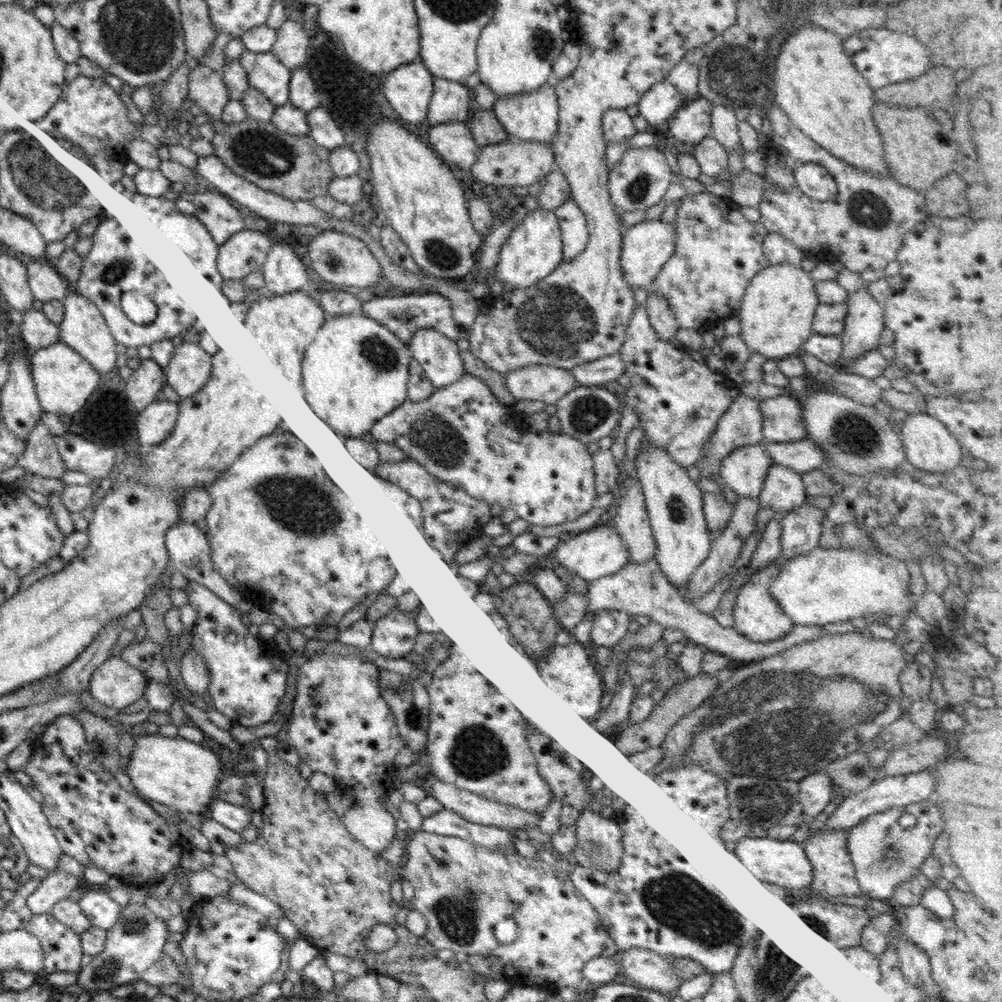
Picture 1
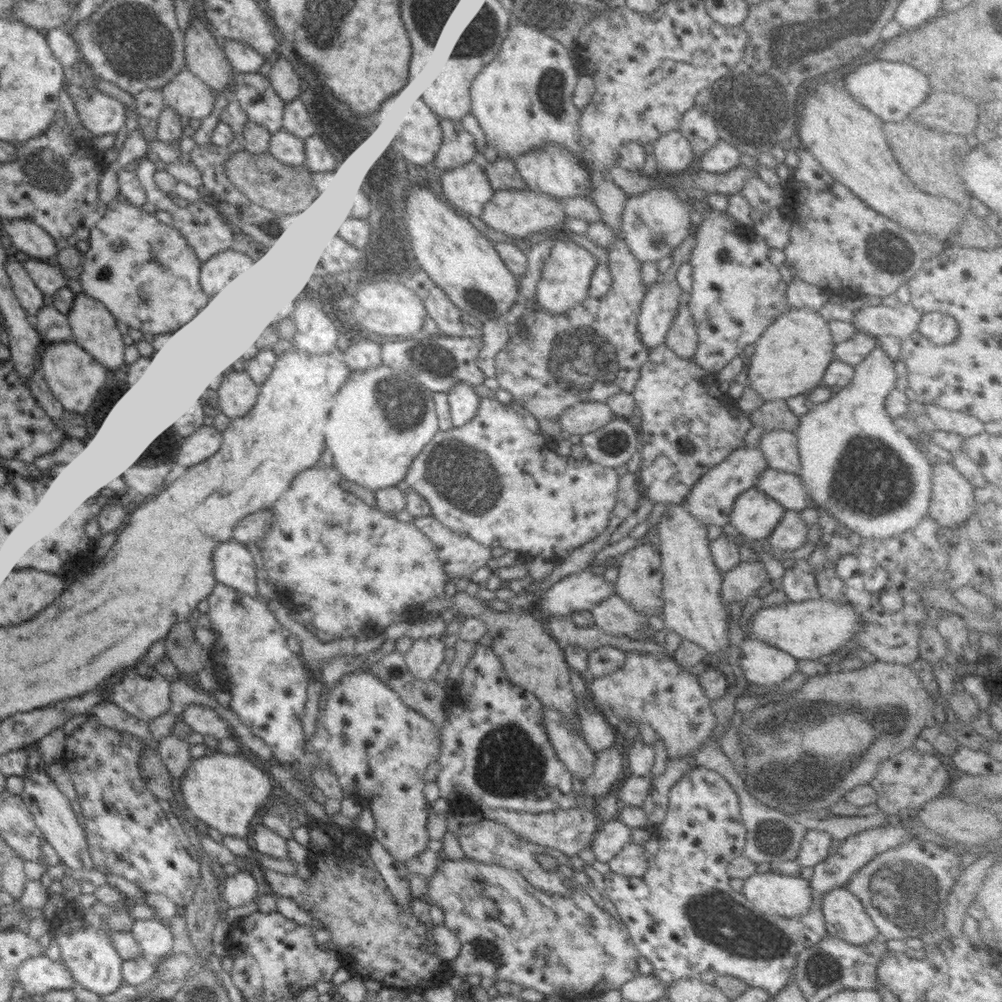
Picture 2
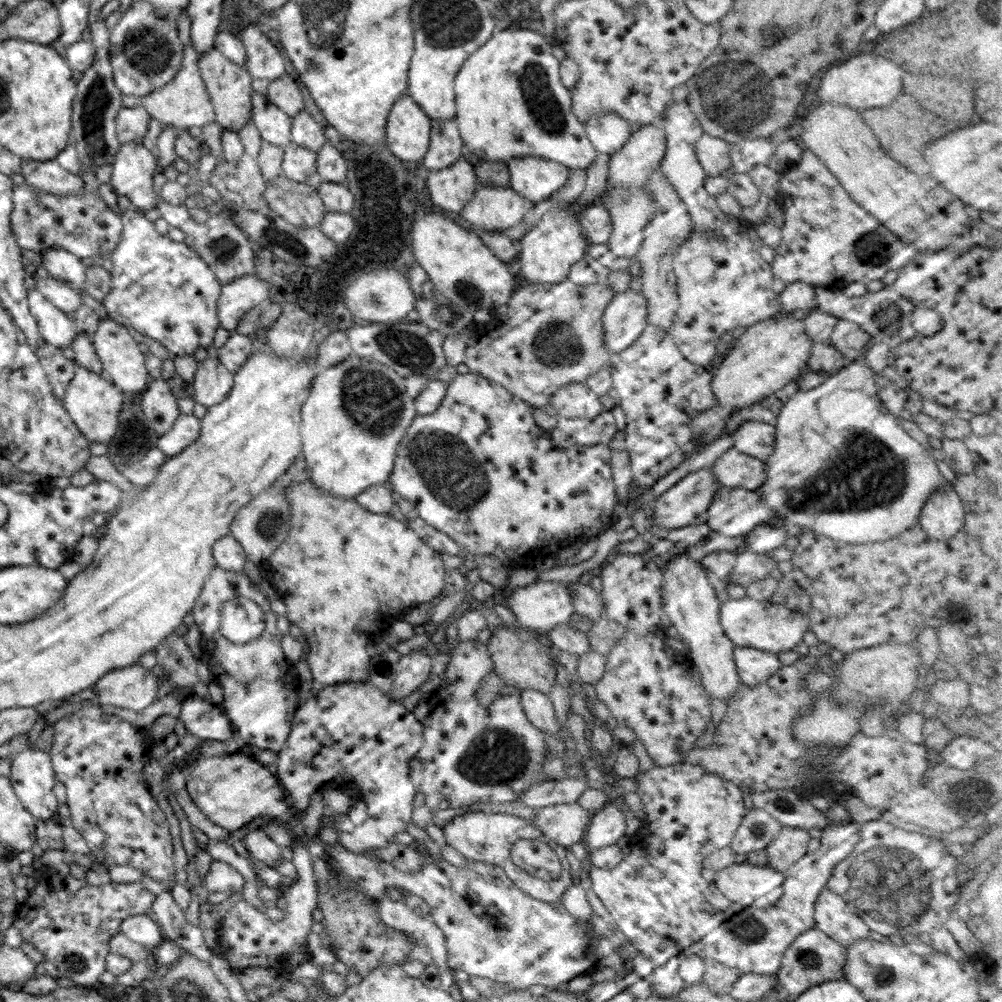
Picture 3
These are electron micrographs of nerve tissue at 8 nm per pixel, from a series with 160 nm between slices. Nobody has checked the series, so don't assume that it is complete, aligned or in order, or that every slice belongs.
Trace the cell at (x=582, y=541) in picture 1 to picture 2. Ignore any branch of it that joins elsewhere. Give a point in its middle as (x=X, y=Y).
(x=580, y=592)

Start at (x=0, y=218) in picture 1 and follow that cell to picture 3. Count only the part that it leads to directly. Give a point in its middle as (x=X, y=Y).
(x=59, y=263)

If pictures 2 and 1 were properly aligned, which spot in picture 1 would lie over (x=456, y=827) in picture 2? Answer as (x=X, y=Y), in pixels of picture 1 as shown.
(x=420, y=811)

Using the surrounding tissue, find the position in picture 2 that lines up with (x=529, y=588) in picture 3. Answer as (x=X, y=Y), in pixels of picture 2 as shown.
(x=534, y=592)

